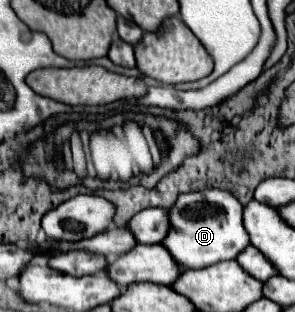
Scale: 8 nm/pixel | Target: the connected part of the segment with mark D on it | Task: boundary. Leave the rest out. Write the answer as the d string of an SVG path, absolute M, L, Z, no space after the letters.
M202 190L182 194L170 208L170 230L162 242L174 260L184 268L206 268L222 260L234 260L244 248L250 246L248 232L242 222L244 206L232 192Z

